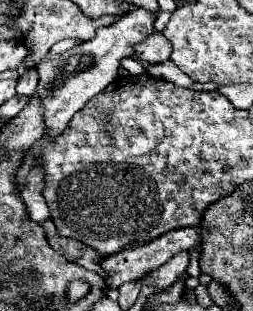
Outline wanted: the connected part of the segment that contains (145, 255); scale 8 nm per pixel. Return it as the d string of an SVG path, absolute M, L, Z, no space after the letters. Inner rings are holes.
M182 227L182 229L174 229L168 231L166 235L160 235L158 239L132 247L132 249L122 249L106 259L100 259L100 267L108 273L108 277L104 277L104 289L118 289L128 281L136 281L138 277L158 269L160 265L164 265L174 253L182 251L182 249L196 249L202 243L202 227Z

